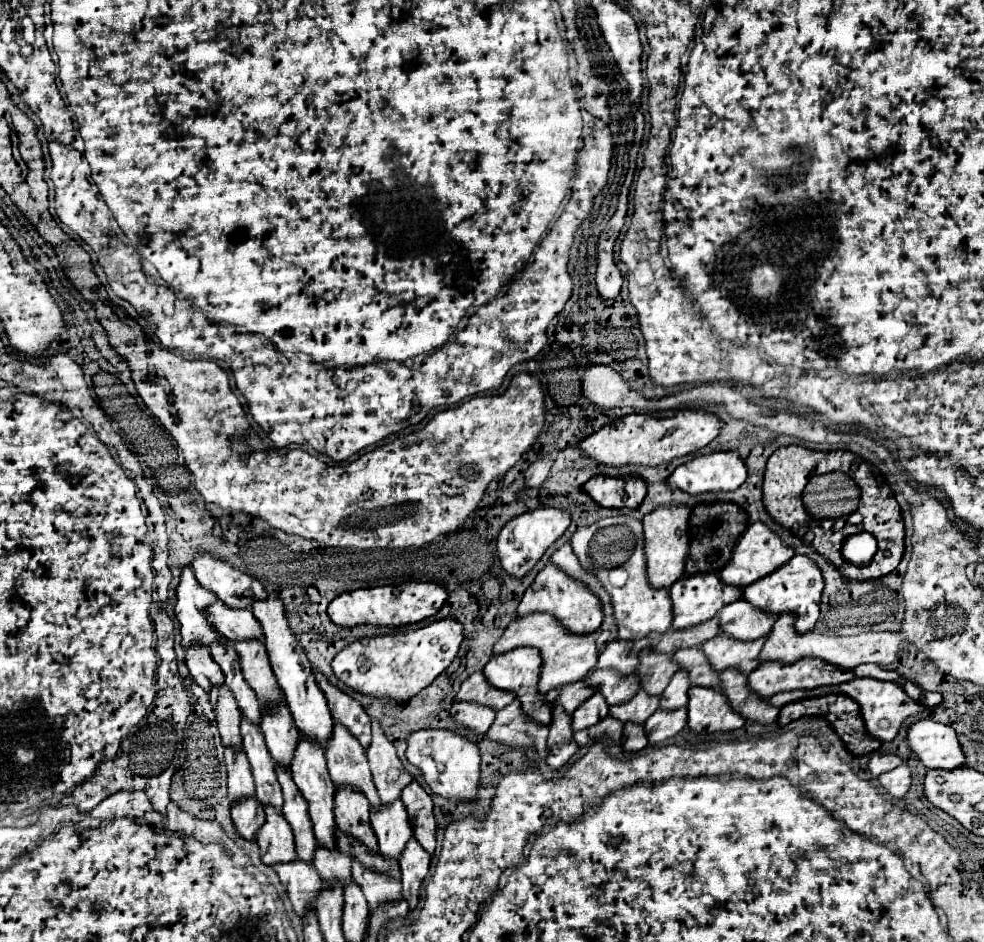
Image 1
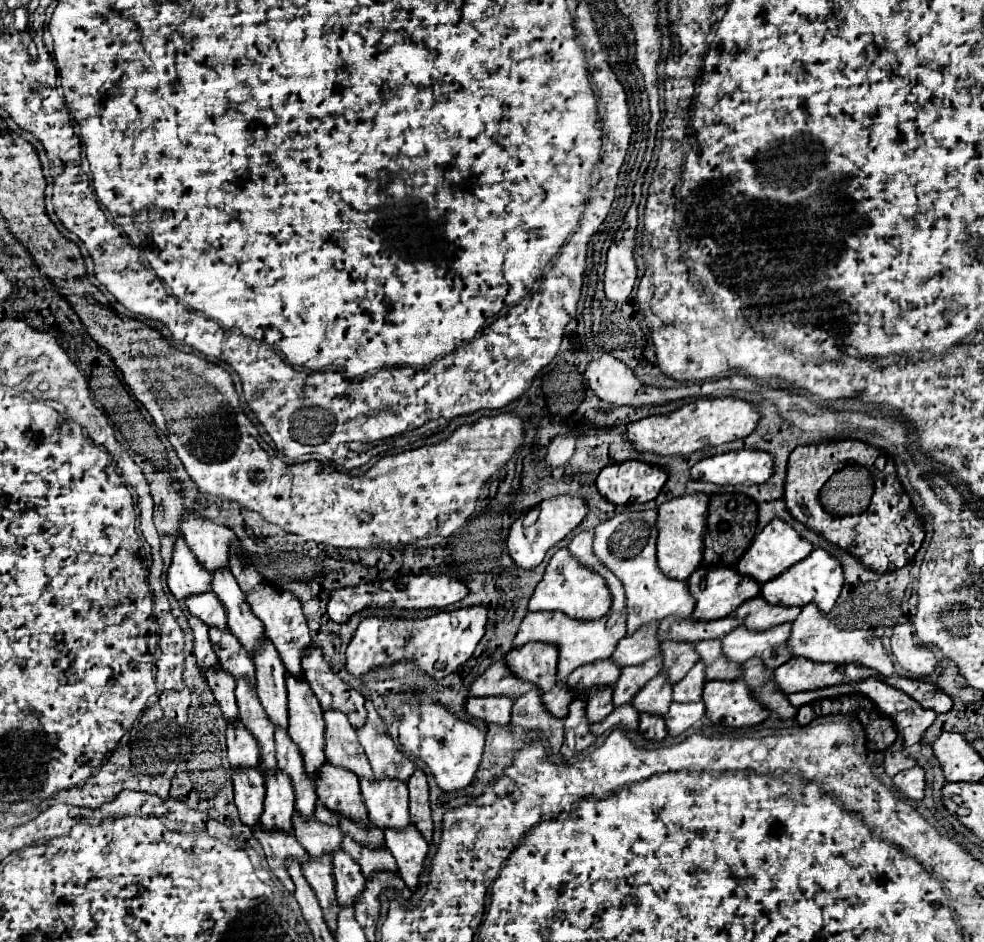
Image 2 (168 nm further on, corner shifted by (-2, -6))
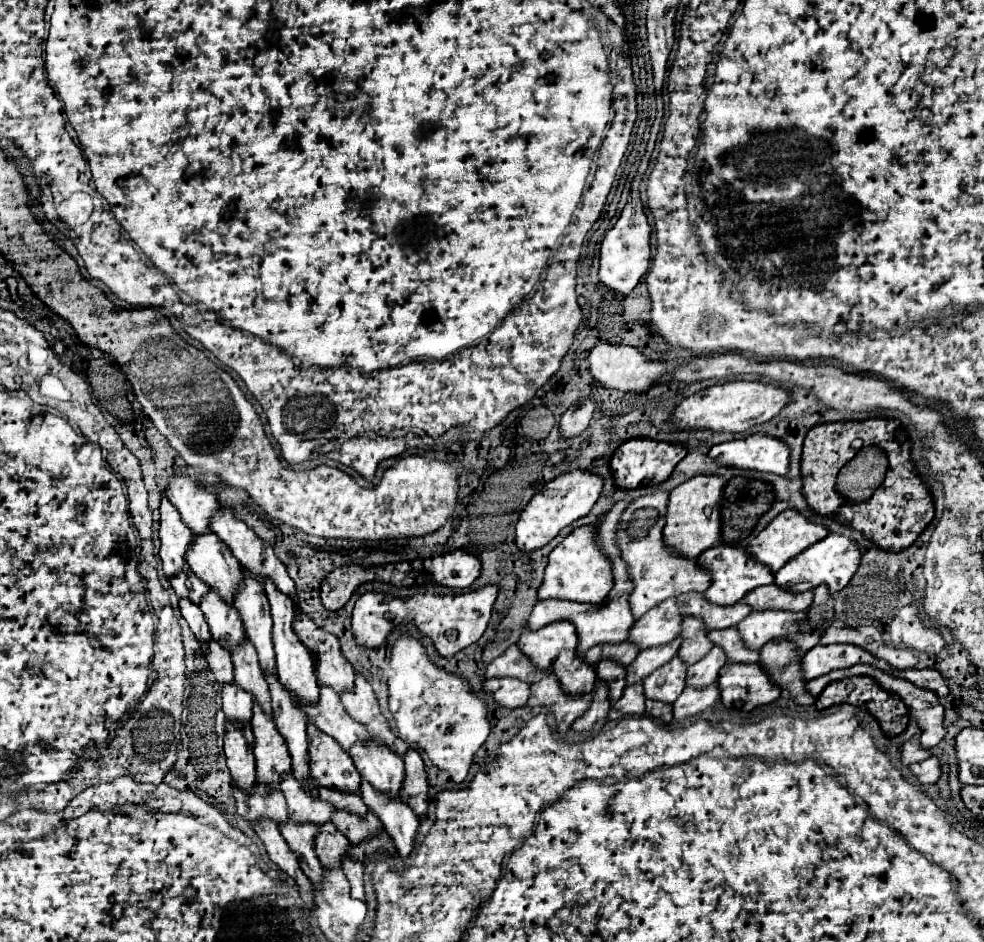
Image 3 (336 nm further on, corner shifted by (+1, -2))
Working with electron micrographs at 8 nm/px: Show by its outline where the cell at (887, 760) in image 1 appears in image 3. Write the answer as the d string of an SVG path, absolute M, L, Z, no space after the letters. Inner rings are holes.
M916 734L914 738L910 738L910 740L914 740L914 742L904 742L904 746L902 746L902 762L904 762L906 766L910 766L910 764L914 764L914 762L922 762L922 760L926 760L926 758L932 756L930 750L926 750L926 748L920 746L918 736L920 736L920 734Z

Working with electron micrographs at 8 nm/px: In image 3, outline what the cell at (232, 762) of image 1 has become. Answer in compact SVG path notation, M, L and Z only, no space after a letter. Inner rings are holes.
M224 684L222 688L222 710L228 720L250 720L252 696L238 684Z

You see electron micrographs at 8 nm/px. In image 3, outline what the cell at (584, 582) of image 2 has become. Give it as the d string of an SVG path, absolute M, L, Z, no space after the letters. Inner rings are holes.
M592 522L588 526L574 528L570 536L566 536L554 552L550 552L550 562L546 566L544 582L538 590L540 600L546 598L562 598L572 602L586 602L586 604L600 604L606 594L612 590L614 578L612 578L612 564L606 558L606 554L598 546L598 522Z

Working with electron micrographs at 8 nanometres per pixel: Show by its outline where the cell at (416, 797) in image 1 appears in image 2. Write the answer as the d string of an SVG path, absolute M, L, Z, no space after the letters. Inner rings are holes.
M417 770L409 782L409 812L411 812L411 822L415 828L423 834L427 842L431 842L433 836L433 820L431 820L431 810L429 810L429 786L427 778L421 770Z

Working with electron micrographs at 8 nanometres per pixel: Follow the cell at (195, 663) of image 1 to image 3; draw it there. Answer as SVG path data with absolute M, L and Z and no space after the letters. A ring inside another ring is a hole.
M180 598L180 614L182 618L188 622L188 626L192 628L192 632L198 636L200 642L208 642L210 638L210 628L206 624L206 618L202 616L202 610L198 608L198 604L194 604L188 598Z

